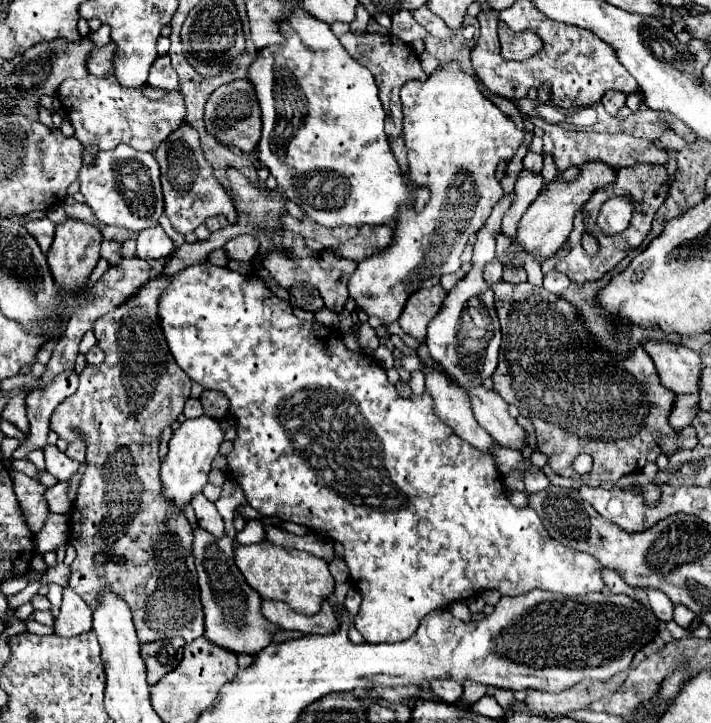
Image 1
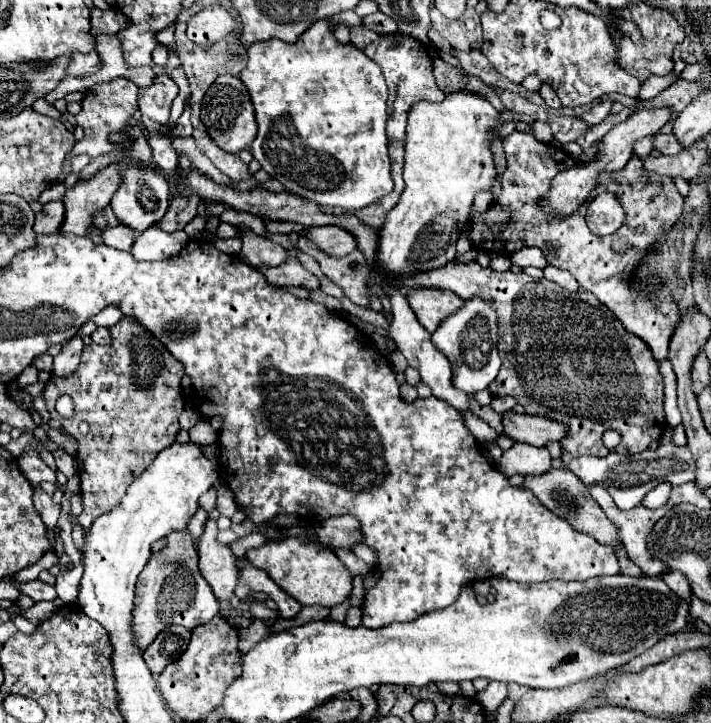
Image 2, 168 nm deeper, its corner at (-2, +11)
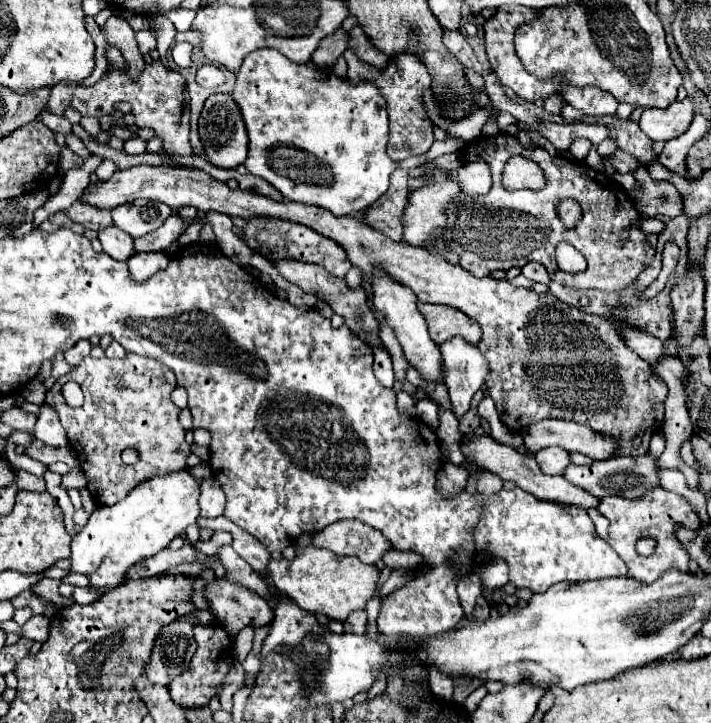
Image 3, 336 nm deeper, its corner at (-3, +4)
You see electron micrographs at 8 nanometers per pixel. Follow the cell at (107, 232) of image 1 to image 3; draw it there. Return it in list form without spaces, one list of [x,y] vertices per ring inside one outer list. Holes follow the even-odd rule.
[[[74,202],[68,210],[64,210],[74,222],[80,222],[84,228],[90,230],[102,230],[102,228],[110,228],[114,226],[114,222],[110,220],[110,212],[108,210],[100,210],[88,204],[80,204]]]

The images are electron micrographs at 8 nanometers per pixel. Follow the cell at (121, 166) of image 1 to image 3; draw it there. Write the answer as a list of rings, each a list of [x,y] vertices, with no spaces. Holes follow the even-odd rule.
[[[134,200],[132,204],[122,204],[112,210],[112,220],[114,224],[128,232],[132,238],[140,238],[158,226],[164,224],[164,220],[172,214],[174,210],[166,204],[154,202],[154,200]]]

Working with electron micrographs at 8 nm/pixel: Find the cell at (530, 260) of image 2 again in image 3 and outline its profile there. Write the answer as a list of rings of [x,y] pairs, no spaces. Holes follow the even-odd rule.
[[[528,262],[528,264],[524,264],[524,266],[522,266],[522,274],[524,274],[528,280],[532,280],[532,282],[544,282],[544,284],[550,282],[550,276],[548,276],[546,268],[544,268],[542,264],[538,264],[538,262]]]

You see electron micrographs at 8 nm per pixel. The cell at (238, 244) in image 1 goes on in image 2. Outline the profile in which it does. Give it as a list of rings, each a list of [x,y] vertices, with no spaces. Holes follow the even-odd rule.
[[[243,225],[239,229],[241,229],[241,239],[243,239],[241,255],[243,255],[247,265],[253,265],[255,269],[259,269],[261,265],[279,267],[285,261],[287,249],[283,245],[273,243],[267,237],[259,237],[259,235],[255,235],[251,229],[247,229]]]

